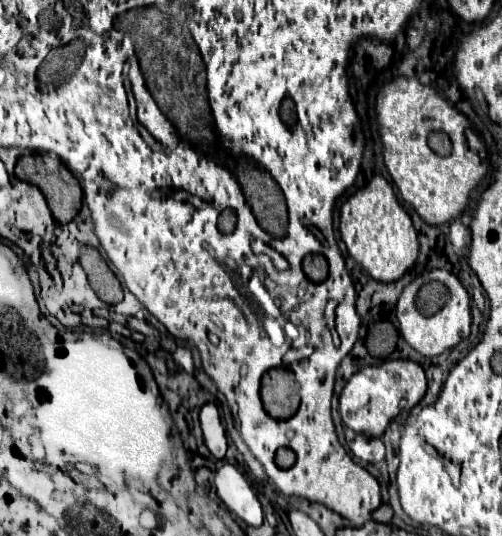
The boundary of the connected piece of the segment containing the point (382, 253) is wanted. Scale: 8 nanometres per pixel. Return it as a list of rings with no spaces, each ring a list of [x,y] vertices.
[[[375,176],[363,190],[355,192],[341,206],[341,238],[355,258],[357,264],[369,272],[379,282],[397,282],[403,274],[407,274],[419,258],[419,240],[417,230],[413,228],[411,216],[397,202],[393,188],[383,176]]]

